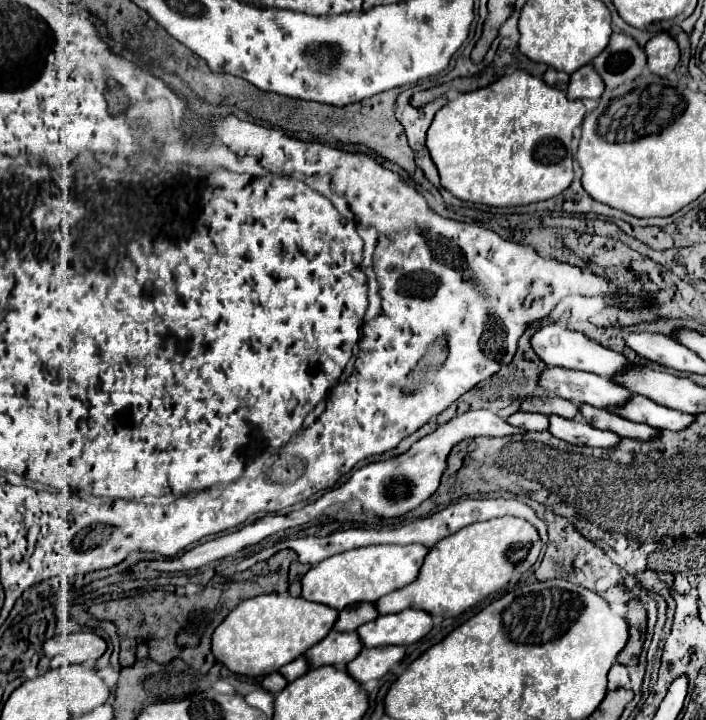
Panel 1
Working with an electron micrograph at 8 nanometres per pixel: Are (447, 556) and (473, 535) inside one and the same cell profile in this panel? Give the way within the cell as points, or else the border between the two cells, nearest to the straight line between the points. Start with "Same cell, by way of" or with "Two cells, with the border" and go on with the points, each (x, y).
Same cell, by way of (448, 558)

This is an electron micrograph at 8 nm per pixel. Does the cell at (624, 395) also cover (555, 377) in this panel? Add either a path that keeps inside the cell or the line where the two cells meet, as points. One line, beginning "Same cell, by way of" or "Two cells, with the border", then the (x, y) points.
Same cell, by way of (589, 378)

